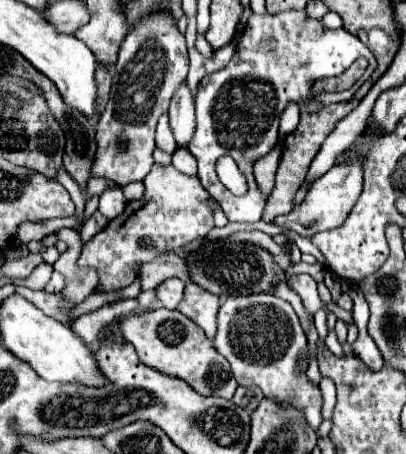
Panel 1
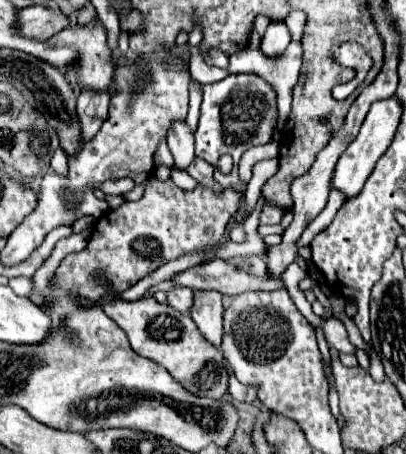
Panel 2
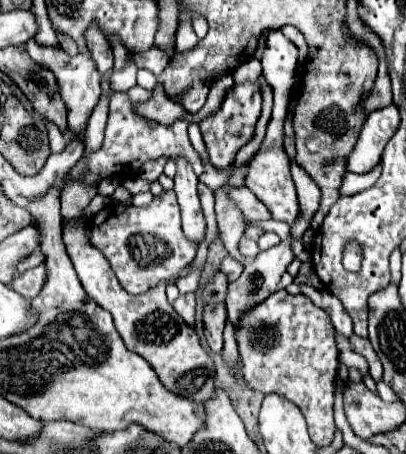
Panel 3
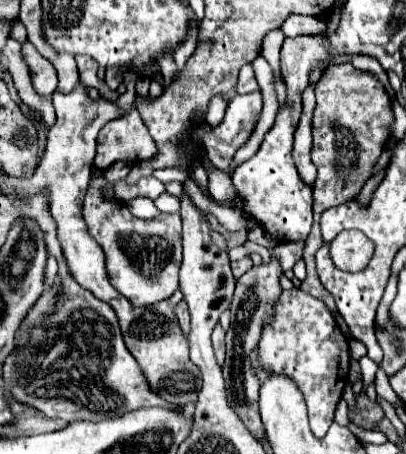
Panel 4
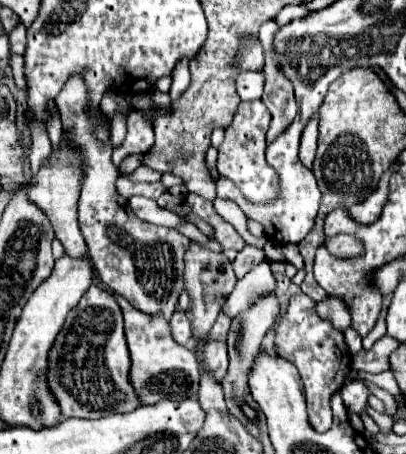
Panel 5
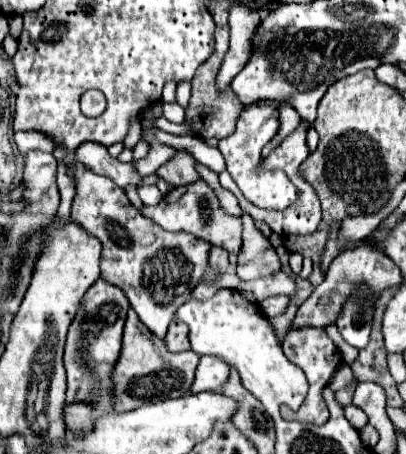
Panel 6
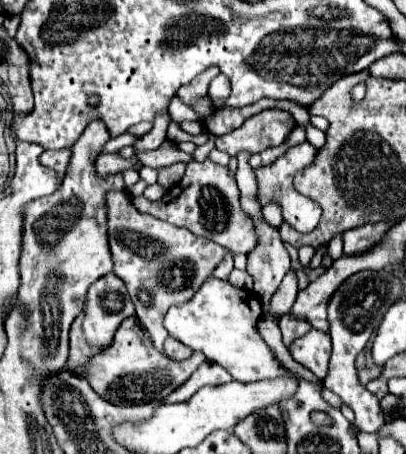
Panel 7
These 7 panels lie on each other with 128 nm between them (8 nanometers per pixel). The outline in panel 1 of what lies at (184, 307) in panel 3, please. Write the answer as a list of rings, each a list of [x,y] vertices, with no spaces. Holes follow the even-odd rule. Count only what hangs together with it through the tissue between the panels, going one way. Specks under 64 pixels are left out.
[[[168,278],[160,286],[156,286],[156,296],[162,302],[164,308],[176,308],[176,304],[182,300],[184,294],[184,280],[180,278]]]

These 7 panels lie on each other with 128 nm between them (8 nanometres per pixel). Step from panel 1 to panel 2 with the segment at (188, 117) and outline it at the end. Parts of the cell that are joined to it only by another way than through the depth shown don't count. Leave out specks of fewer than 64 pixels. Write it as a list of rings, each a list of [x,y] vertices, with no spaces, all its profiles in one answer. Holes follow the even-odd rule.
[[[176,120],[176,124],[172,124],[172,128],[168,130],[166,138],[176,166],[180,166],[182,170],[188,168],[188,164],[194,160],[194,134],[188,128],[186,120]]]

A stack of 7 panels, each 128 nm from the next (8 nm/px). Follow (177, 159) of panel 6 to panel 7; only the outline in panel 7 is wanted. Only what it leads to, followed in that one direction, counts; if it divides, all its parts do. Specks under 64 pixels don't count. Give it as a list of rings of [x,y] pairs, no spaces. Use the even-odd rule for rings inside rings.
[[[172,164],[172,166],[166,166],[166,168],[160,168],[158,170],[158,184],[164,186],[164,188],[172,188],[176,186],[182,176],[184,176],[184,170],[186,170],[186,164]]]

